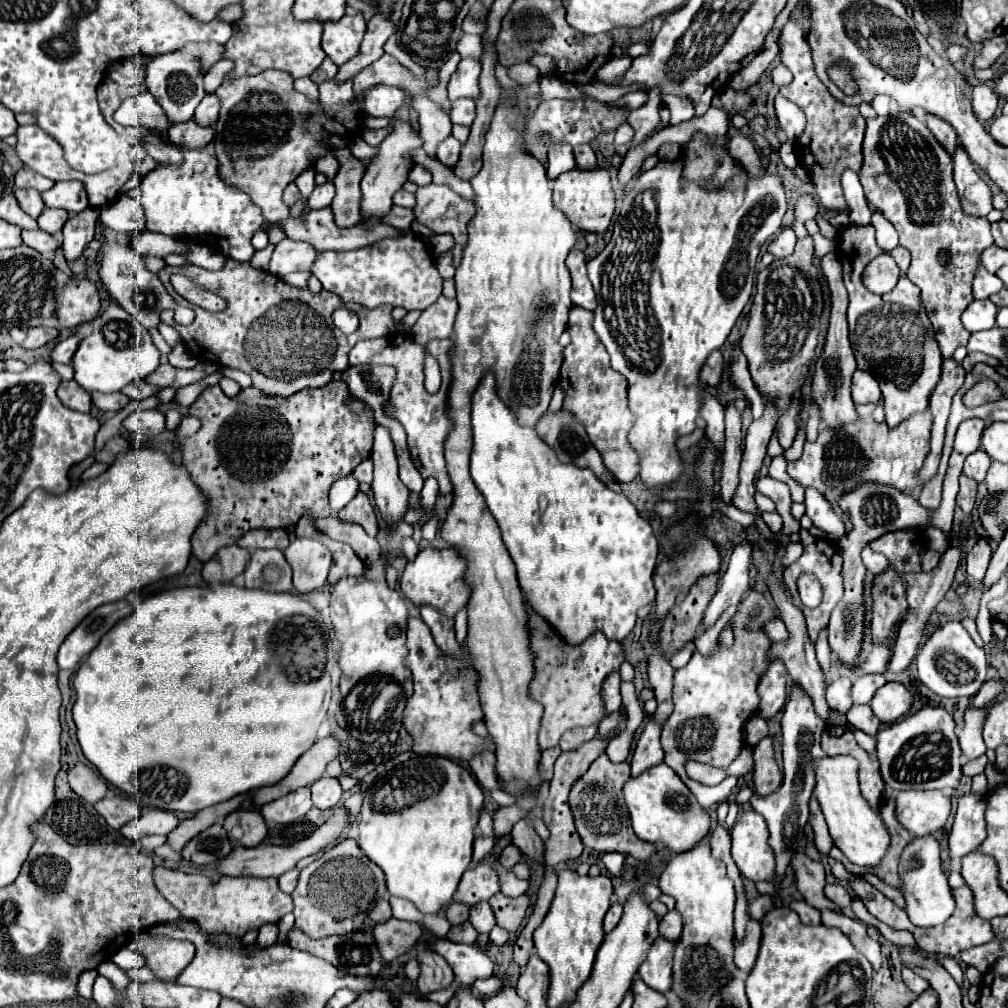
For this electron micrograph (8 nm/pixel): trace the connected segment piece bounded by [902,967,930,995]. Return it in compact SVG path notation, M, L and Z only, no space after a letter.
M904 967L904 969L902 969L902 977L904 977L904 983L906 983L906 987L908 987L912 993L916 993L916 995L924 993L924 991L930 987L926 979L918 977L918 975L916 975L912 969L908 969L908 967Z

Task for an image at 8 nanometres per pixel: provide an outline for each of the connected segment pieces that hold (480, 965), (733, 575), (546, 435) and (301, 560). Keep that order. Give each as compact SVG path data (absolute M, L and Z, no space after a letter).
M438 937L430 939L426 945L428 949L434 949L438 955L442 955L448 961L448 965L454 969L454 983L442 989L440 991L442 995L434 995L434 993L428 995L430 1001L436 1001L442 1007L454 997L454 993L460 987L464 985L470 987L476 979L488 979L494 973L492 959L480 949L476 949L474 945L454 943L450 939L438 939Z
M748 543L736 545L728 563L728 569L718 585L716 595L712 597L708 609L704 611L704 619L700 629L708 629L716 623L716 619L722 615L722 611L730 605L738 605L742 595L750 589L748 587L748 567L750 567L750 555L752 547Z
M558 411L554 415L546 413L538 423L536 433L554 449L562 463L590 469L606 485L614 481L614 475L604 467L602 457L592 447L584 427L578 425L568 411Z
M294 539L284 555L292 567L294 587L298 589L298 593L310 593L326 585L332 555L320 541Z

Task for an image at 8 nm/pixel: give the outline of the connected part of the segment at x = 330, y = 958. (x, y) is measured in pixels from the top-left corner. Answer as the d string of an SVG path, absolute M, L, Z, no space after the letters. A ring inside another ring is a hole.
M364 925L362 931L352 935L332 935L324 939L310 939L294 927L288 933L288 945L294 949L308 951L354 975L370 975L370 963L372 963L370 931L372 931L372 925Z

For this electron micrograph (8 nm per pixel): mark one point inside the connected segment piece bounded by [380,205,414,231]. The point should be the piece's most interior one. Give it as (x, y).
(401, 217)

